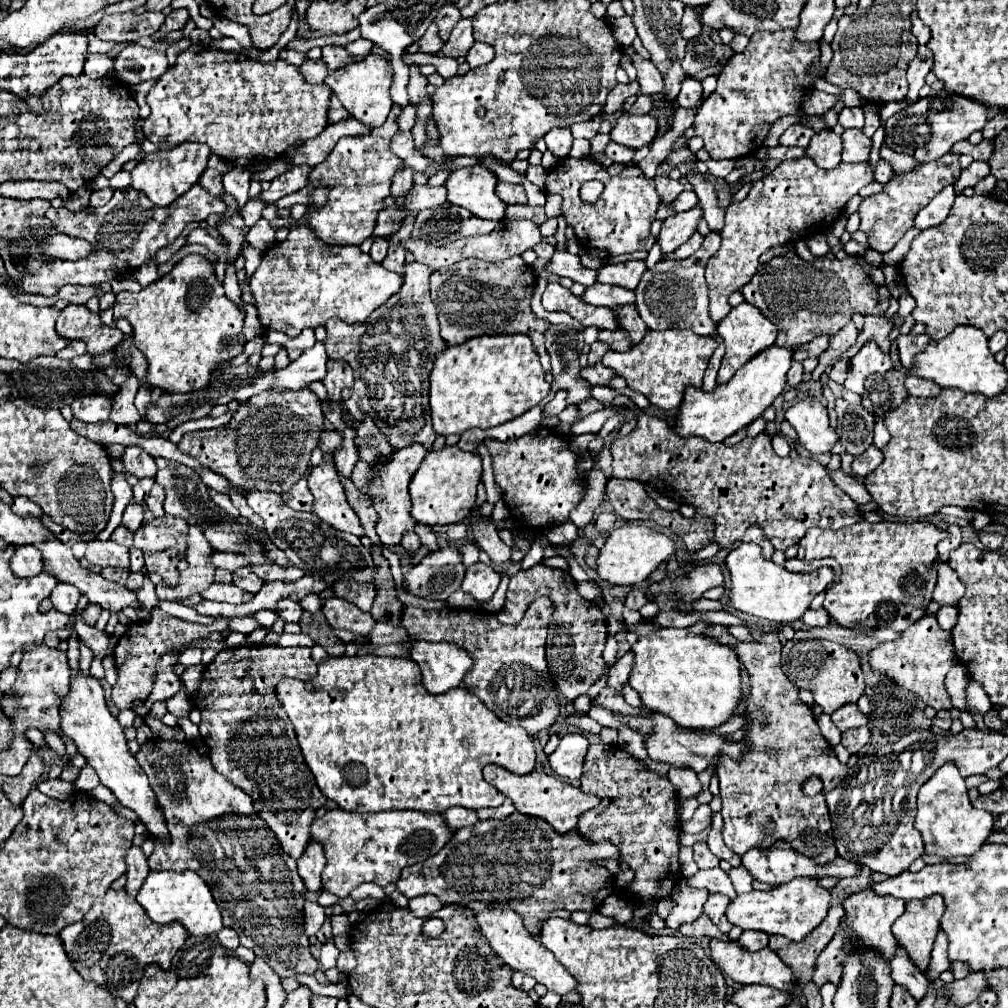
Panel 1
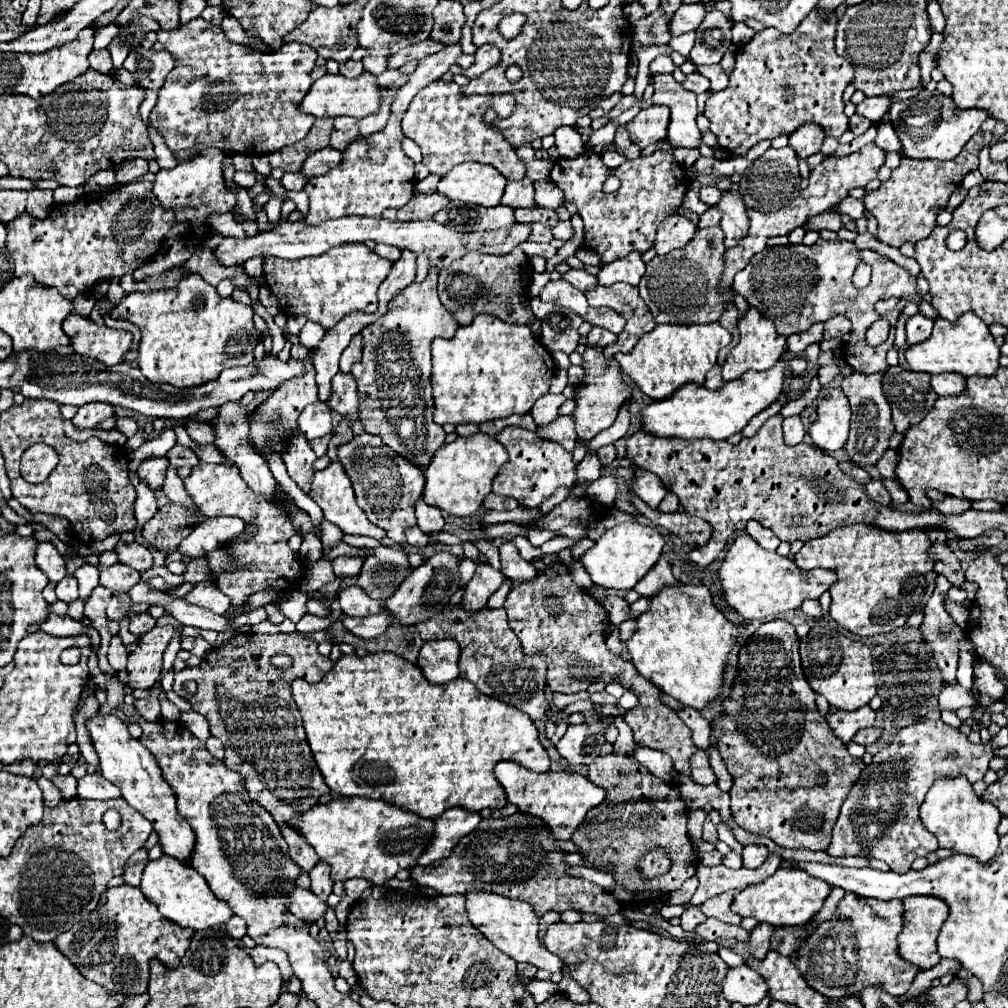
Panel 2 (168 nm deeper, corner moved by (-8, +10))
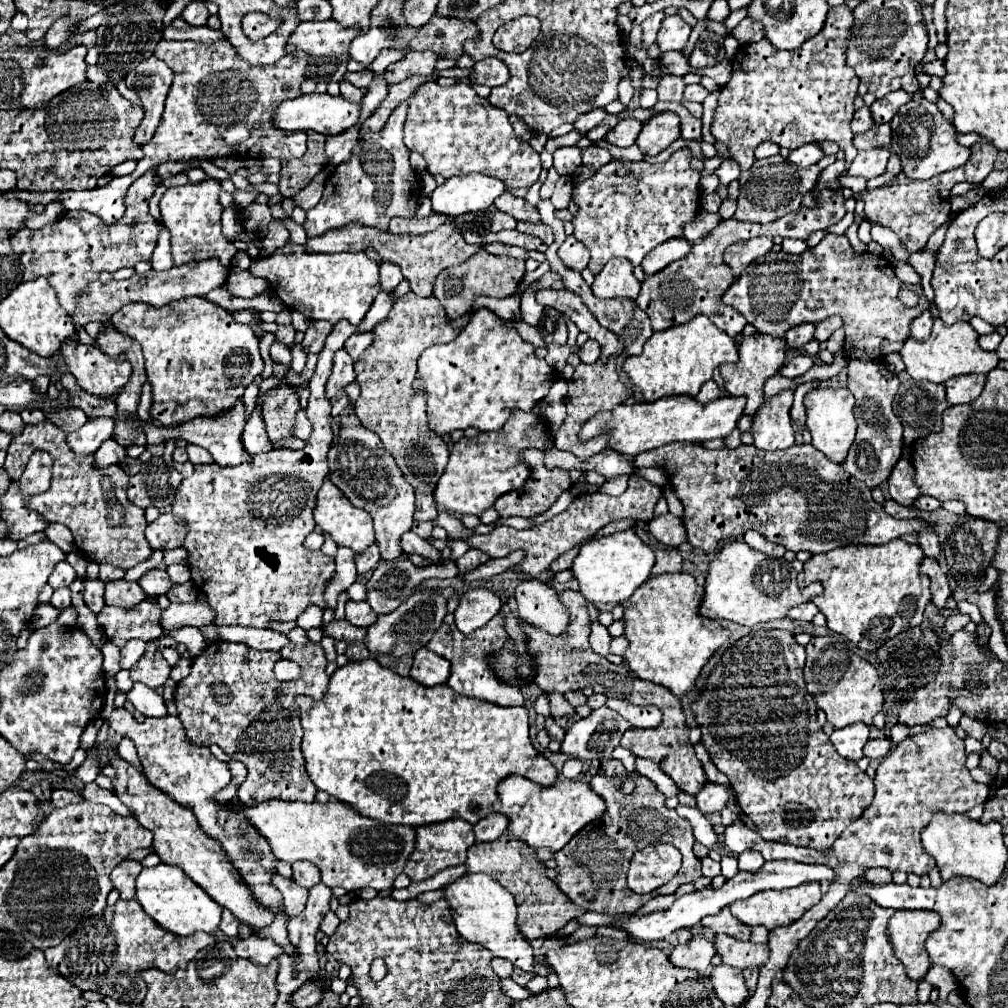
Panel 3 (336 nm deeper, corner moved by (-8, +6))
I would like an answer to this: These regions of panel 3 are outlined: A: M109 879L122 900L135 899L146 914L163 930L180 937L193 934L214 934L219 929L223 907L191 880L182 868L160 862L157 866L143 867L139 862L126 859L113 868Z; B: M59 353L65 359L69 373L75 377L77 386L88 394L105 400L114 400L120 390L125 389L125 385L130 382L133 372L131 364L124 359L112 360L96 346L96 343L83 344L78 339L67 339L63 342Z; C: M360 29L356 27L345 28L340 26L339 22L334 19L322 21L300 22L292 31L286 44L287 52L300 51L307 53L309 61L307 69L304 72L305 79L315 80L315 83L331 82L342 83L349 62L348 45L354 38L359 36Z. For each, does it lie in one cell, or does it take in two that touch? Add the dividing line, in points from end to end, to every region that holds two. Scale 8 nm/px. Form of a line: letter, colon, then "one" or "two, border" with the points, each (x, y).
A: two, border (144, 867), (135, 879), (135, 898)
B: one
C: one

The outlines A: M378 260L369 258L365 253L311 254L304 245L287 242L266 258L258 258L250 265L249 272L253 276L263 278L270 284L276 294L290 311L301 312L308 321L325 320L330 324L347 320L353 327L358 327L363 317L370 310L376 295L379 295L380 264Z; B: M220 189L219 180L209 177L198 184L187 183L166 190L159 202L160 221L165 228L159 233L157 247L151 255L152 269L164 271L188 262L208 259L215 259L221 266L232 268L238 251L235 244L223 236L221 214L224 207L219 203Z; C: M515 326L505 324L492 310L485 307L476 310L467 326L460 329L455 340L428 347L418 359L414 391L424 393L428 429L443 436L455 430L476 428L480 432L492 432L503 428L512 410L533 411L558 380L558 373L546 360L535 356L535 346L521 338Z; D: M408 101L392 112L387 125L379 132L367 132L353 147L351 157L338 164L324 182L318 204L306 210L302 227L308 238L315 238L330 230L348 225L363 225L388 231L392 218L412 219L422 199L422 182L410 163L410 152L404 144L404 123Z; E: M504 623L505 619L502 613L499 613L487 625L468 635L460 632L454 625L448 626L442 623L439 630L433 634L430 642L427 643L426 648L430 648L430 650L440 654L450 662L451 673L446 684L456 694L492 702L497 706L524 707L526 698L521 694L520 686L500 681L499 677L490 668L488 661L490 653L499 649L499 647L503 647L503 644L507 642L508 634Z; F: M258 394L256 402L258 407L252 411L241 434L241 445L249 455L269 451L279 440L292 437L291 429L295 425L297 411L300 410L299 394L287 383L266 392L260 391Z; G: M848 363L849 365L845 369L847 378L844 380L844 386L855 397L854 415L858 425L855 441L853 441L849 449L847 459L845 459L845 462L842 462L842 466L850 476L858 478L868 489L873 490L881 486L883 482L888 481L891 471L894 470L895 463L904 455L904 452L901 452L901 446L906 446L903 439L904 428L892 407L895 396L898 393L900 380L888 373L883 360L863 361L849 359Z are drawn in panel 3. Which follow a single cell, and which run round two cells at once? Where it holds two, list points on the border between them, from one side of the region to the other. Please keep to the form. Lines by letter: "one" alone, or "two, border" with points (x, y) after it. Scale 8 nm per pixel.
A: one
B: two, border (165, 227), (170, 234), (170, 254), (174, 265)
C: one
D: one
E: one
F: two, border (258, 407), (266, 435), (274, 444)
G: one

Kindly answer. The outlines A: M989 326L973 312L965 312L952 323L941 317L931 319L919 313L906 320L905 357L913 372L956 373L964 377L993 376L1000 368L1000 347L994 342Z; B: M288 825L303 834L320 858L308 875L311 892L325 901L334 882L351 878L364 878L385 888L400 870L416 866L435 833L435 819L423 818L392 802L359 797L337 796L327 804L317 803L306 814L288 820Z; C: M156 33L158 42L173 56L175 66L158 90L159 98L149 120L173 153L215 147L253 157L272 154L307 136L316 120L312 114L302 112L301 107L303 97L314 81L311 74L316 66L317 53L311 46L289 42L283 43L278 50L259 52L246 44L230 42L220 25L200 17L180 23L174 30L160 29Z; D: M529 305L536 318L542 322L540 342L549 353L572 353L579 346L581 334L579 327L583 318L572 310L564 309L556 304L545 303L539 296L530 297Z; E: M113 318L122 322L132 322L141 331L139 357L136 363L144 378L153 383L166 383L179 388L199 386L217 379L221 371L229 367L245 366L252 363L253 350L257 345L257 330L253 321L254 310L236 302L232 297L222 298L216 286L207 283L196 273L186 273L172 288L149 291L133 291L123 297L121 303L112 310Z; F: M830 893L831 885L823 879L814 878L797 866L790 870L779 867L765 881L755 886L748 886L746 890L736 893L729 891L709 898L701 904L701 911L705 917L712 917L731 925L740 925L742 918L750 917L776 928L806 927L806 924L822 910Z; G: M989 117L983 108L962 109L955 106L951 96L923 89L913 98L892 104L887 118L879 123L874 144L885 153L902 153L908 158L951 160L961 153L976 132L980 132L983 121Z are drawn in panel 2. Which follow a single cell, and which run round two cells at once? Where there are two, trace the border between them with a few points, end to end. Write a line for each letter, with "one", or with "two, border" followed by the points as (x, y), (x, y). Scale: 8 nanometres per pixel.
A: two, border (934, 319), (930, 335), (919, 343), (906, 347)
B: two, border (320, 859), (323, 859), (330, 866), (329, 876), (333, 882)
C: one
D: one
E: one
F: two, border (734, 893), (730, 909), (742, 917)
G: two, border (886, 118), (894, 129), (901, 144), (902, 152)

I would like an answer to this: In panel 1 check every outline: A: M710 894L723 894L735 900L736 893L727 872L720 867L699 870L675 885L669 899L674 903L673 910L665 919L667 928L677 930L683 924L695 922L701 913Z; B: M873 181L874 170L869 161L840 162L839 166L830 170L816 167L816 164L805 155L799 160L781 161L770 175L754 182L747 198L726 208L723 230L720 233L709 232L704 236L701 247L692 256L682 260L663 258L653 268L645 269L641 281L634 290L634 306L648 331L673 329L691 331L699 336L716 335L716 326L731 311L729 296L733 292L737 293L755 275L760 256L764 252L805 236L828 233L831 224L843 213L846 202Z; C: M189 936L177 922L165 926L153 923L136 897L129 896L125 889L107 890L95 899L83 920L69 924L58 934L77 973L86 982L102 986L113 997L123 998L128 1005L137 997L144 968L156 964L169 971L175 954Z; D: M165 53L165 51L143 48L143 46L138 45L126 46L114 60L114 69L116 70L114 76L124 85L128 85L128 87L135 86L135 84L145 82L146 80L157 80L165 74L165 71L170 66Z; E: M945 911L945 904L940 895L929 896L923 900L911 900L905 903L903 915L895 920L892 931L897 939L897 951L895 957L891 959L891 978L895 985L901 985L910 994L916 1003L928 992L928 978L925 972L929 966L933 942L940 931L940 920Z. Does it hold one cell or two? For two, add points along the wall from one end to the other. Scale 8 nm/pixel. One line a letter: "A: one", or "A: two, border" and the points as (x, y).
A: two, border (685, 878), (685, 881), (691, 887), (703, 888), (708, 893)
B: two, border (720, 233), (721, 242), (706, 261), (703, 273), (707, 285), (709, 317), (715, 326)
C: one
D: one
E: two, border (898, 947), (910, 961), (924, 973)

